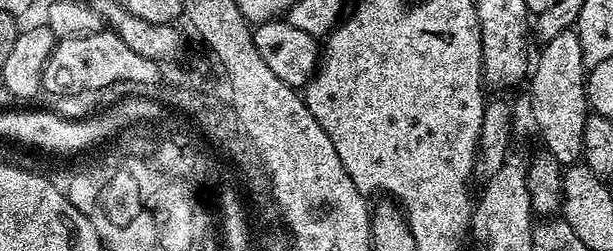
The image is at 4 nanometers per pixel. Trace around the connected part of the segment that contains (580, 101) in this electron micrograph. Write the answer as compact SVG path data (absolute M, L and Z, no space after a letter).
M576 29L559 32L540 47L541 55L531 66L529 106L533 109L533 122L545 141L544 149L552 158L568 168L580 163L584 155L583 124L591 113L589 97L585 94L587 67L583 64L583 48Z

